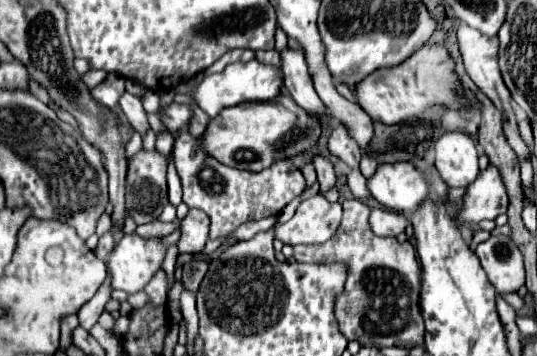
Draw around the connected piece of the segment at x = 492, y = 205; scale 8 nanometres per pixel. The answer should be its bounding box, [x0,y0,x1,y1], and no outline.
[454,166,508,228]

